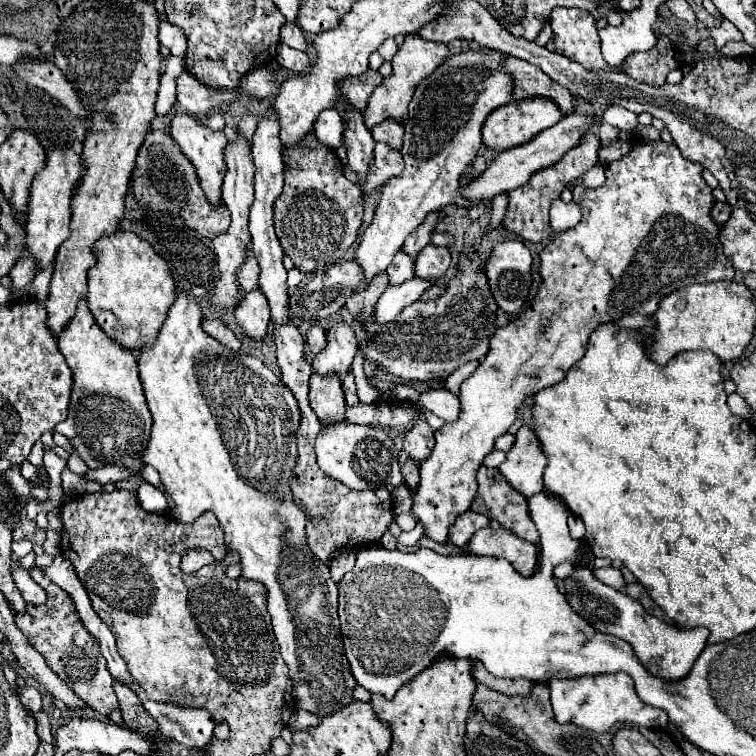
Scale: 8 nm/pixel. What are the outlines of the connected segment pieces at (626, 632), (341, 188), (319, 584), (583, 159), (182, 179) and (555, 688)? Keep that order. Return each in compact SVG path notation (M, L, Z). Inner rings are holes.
M574 567L574 571L564 579L564 595L568 599L568 605L594 629L630 643L644 669L658 679L664 681L684 679L692 669L694 661L698 659L698 655L702 653L702 649L706 647L706 639L708 639L706 627L680 629L666 625L664 621L648 615L644 607L626 593L620 593L600 583L590 567Z
M312 133L306 135L296 147L282 147L284 159L284 191L274 203L274 227L284 253L292 259L294 267L304 275L316 273L344 259L348 247L356 241L362 223L362 189L348 181L342 173L342 163L334 149L320 143Z
M182 291L176 293L176 301L168 309L166 321L162 323L162 327L158 331L158 339L152 345L146 345L146 347L142 347L142 351L138 351L138 373L140 373L142 387L144 387L148 409L152 413L150 439L148 439L146 451L140 455L140 461L144 465L152 465L160 473L164 489L166 489L166 493L172 497L172 501L176 505L174 507L174 517L178 521L182 521L182 523L192 523L204 511L212 511L218 517L218 521L220 521L220 525L224 529L226 547L240 553L242 577L262 581L268 587L268 613L272 617L274 635L276 635L276 639L280 643L280 653L282 653L284 661L290 667L290 677L294 681L294 697L296 697L298 707L308 709L310 713L316 713L318 717L324 717L326 713L332 713L332 711L338 711L338 709L346 707L348 703L352 703L352 691L354 691L356 683L354 683L354 677L350 675L350 667L348 667L346 655L342 651L342 635L340 635L340 623L338 623L338 613L336 613L338 587L330 579L328 567L324 563L318 563L318 559L314 559L314 555L306 547L306 539L304 539L306 515L290 499L290 479L292 479L292 469L294 469L296 459L298 459L294 435L296 435L298 419L300 419L300 411L298 411L298 403L296 403L294 395L290 395L290 389L266 365L262 365L260 359L238 353L238 351L232 351L232 349L224 347L222 343L218 343L216 339L212 339L202 329L202 309L198 307L198 303L194 299L188 297L188 293L182 293Z
M594 127L584 136L582 145L570 149L558 163L536 171L530 181L518 189L512 189L508 193L508 211L504 215L504 227L508 231L514 231L518 237L532 241L532 243L540 243L544 239L550 237L552 229L548 225L548 211L554 199L560 197L562 189L566 187L568 181L574 179L582 179L586 171L590 171L596 163L598 163L598 151L600 151L600 138L595 134Z
M148 131L142 147L138 149L136 167L132 171L130 179L132 195L134 199L150 211L166 211L176 217L180 217L188 229L198 231L204 239L214 239L230 227L230 211L226 211L226 205L220 203L218 207L212 207L206 193L200 187L196 167L190 159L182 153L178 143L166 135L164 131Z
M624 672L602 675L586 675L574 679L552 679L552 707L558 723L576 723L578 727L604 733L614 723L626 721L634 725L644 725L648 729L666 729L668 715L640 701L636 695L634 682Z

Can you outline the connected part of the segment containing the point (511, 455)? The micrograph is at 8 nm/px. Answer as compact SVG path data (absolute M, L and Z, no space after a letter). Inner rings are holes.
M522 427L516 435L514 447L506 453L506 461L498 467L506 481L524 497L544 491L542 473L546 457L540 451L540 443L530 427Z

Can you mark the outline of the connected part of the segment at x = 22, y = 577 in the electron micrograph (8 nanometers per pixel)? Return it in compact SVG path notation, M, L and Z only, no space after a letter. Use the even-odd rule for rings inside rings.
M16 567L12 571L12 577L14 577L14 583L16 583L18 591L22 593L24 601L28 605L42 605L42 603L46 603L46 591L42 591L42 587L38 587L38 583L32 581L28 571L24 571L22 567Z

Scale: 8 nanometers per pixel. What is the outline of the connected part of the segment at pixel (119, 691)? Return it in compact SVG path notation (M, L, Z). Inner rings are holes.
M114 681L114 693L118 697L126 727L146 727L146 731L148 729L154 731L154 727L158 727L158 723L154 723L154 719L142 707L142 701L138 699L138 695L128 685Z

